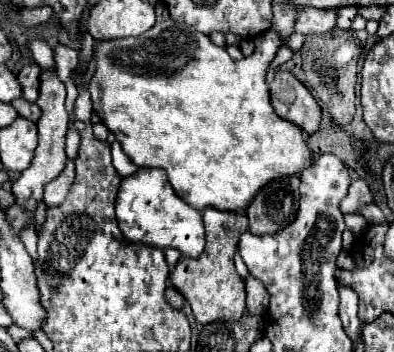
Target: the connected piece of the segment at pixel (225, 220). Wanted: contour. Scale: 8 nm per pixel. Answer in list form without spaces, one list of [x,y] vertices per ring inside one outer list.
[[[209,208],[203,212],[207,246],[199,258],[181,258],[171,272],[171,284],[187,298],[193,308],[195,320],[205,326],[217,320],[241,320],[247,312],[245,308],[245,282],[235,272],[233,254],[237,250],[239,236],[247,230],[245,212],[223,212]]]

